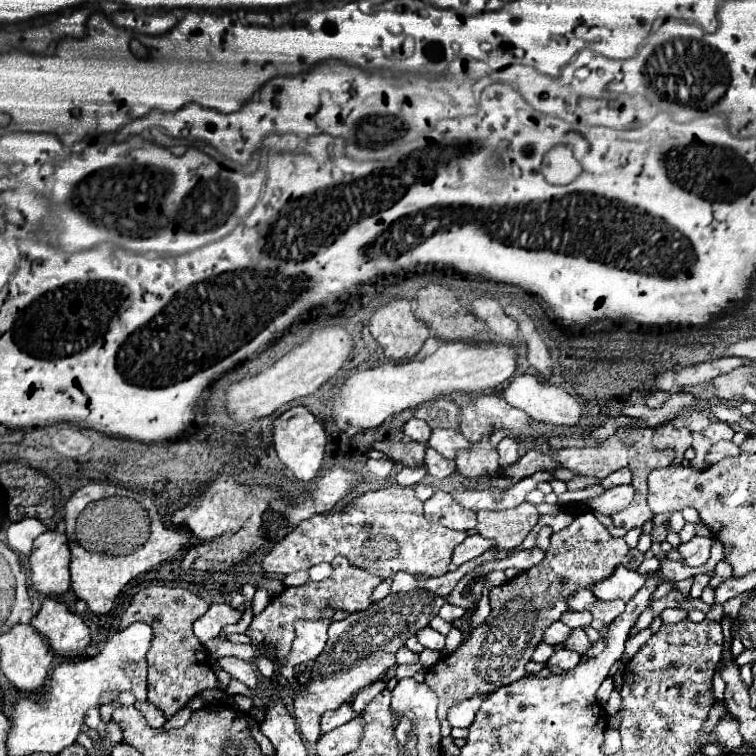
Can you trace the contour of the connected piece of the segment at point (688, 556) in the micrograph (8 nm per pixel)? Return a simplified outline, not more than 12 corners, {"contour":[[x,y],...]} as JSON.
{"contour":[[695,536],[677,550],[685,564],[701,566],[709,560],[713,538]]}

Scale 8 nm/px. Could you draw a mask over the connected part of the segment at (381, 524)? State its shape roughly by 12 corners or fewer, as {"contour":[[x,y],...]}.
{"contour":[[413,488],[357,496],[275,544],[269,574],[345,556],[381,578],[447,572],[465,532]]}

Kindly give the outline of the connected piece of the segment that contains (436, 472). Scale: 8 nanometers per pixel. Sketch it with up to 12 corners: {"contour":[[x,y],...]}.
{"contour":[[427,448],[427,472],[437,478],[449,478],[455,462]]}

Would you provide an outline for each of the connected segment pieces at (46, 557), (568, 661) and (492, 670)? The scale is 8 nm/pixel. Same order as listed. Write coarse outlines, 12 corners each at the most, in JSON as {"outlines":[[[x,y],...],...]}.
{"outlines":[[[47,530],[33,542],[31,588],[69,590],[67,536]],[[567,648],[549,658],[547,666],[571,670],[579,664],[581,654]],[[593,512],[491,588],[489,618],[425,684],[447,708],[527,674],[569,596],[627,552]]]}

